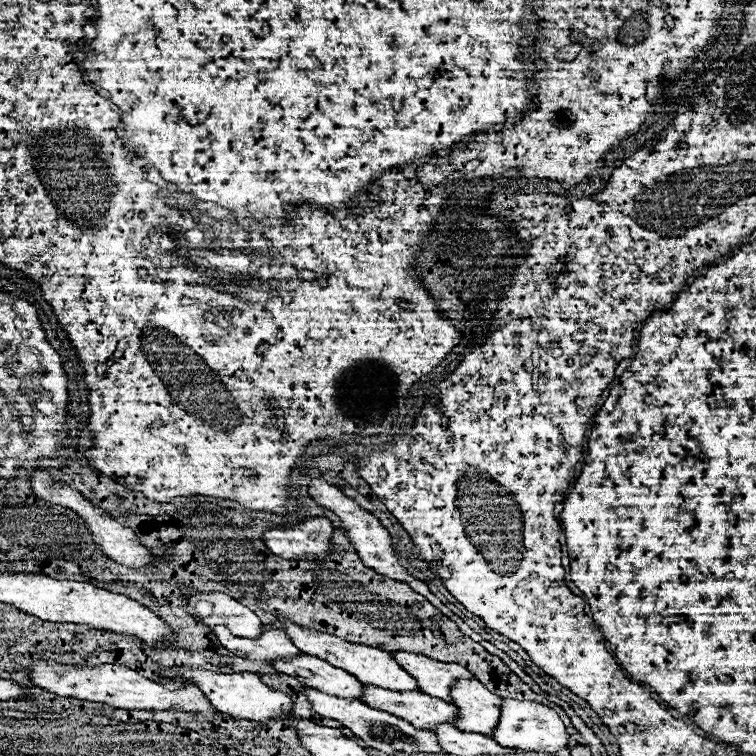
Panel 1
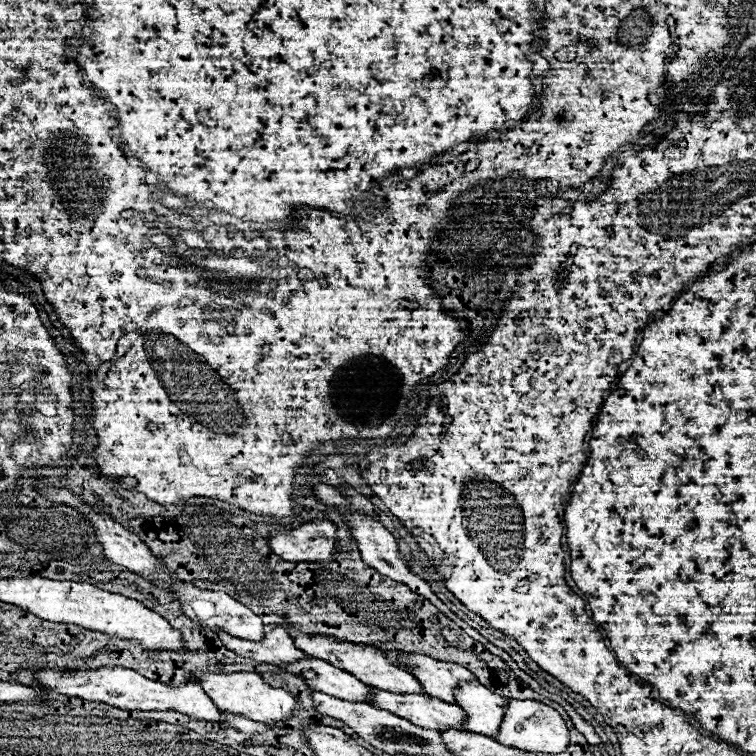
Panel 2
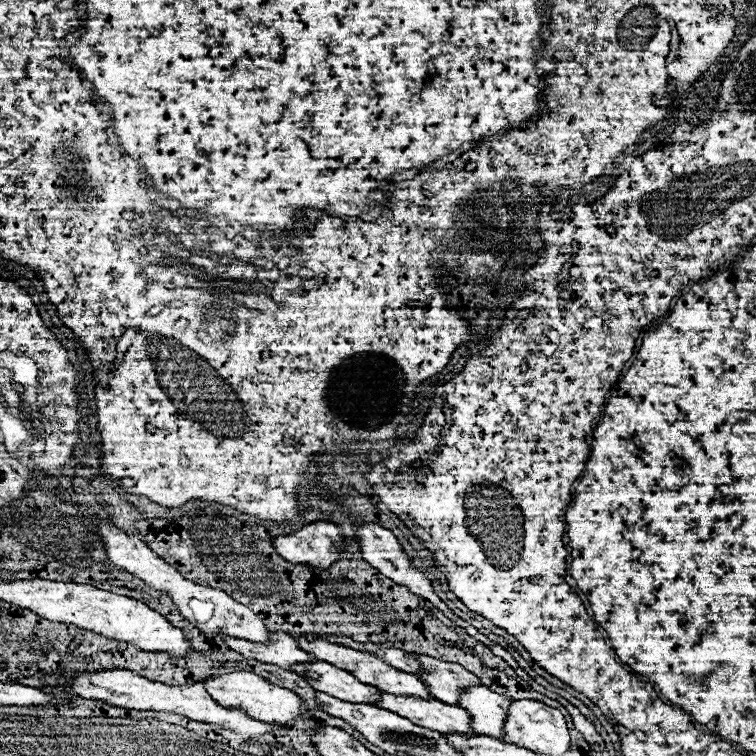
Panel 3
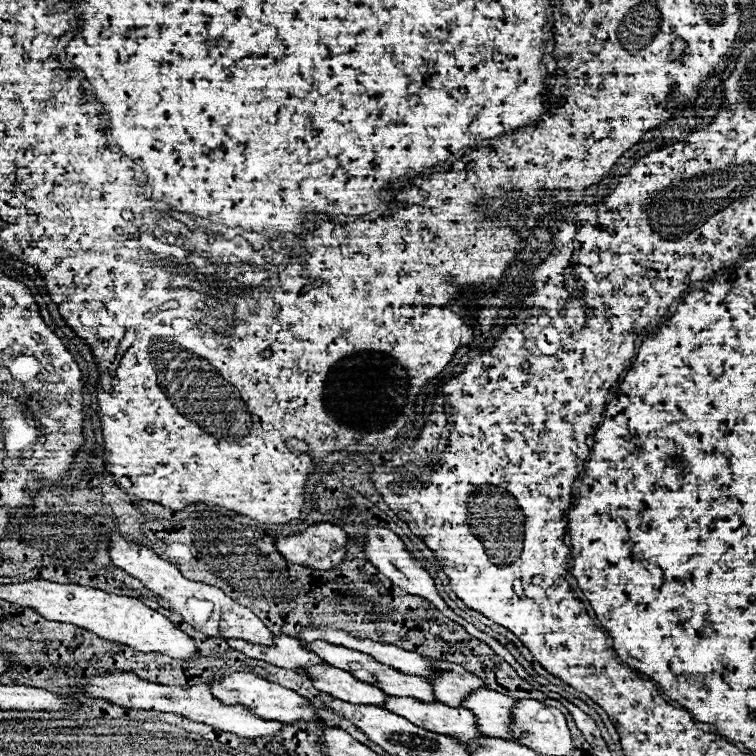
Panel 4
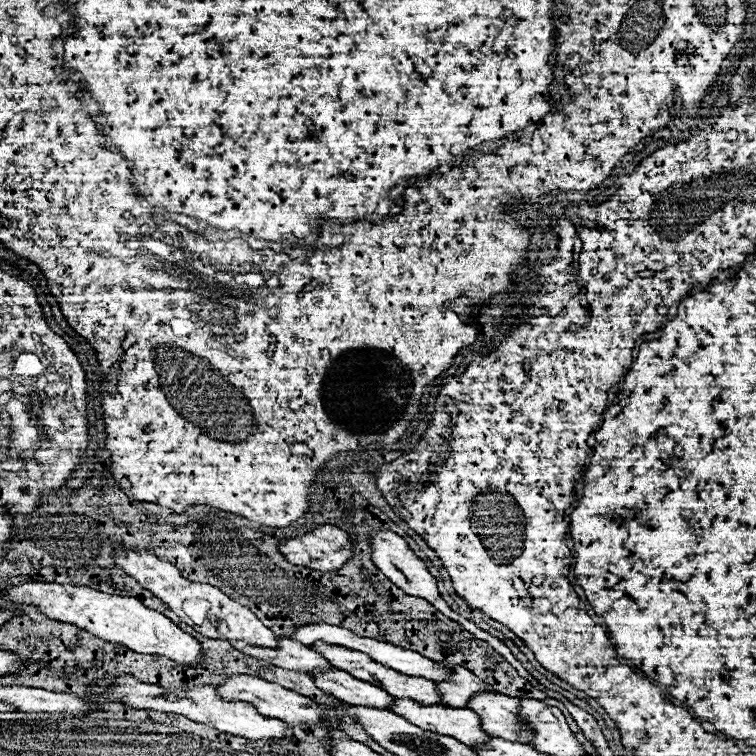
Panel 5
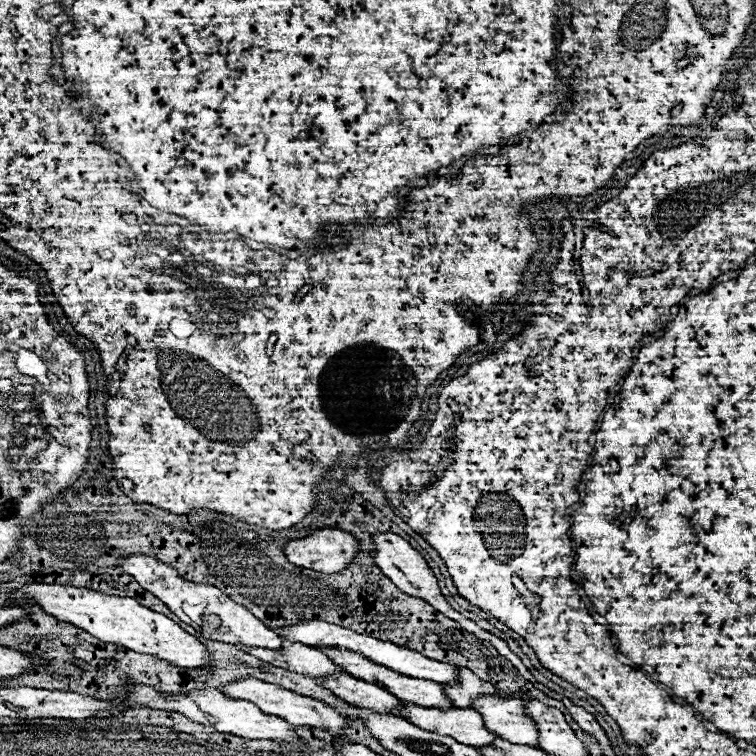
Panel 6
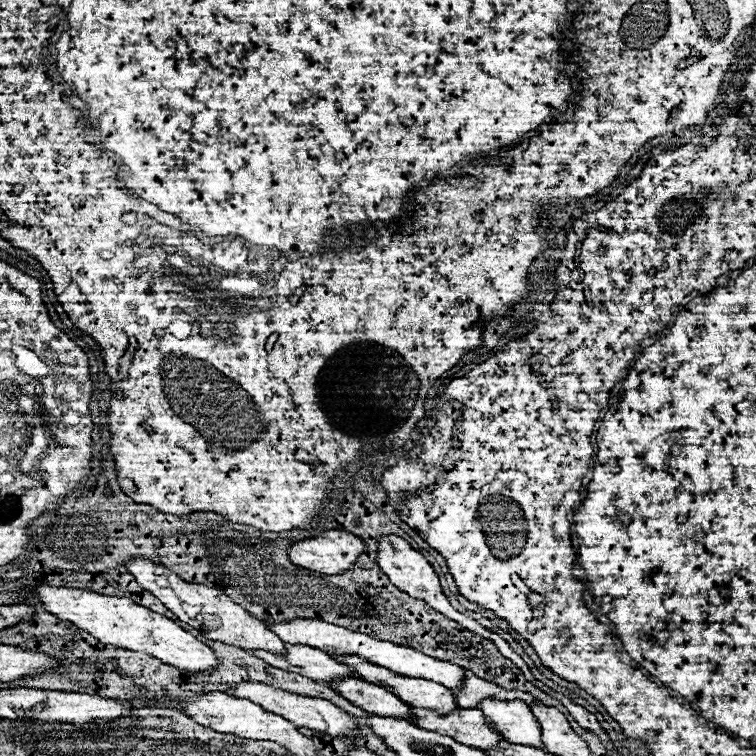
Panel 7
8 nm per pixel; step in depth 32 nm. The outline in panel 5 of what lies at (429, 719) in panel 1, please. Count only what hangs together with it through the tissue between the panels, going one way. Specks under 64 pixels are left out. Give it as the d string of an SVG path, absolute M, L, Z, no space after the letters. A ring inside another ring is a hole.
M396 698L396 702L392 704L392 712L408 718L408 722L420 726L422 730L448 734L468 746L486 744L488 740L492 740L492 736L482 730L480 716L470 708L422 706L406 698Z

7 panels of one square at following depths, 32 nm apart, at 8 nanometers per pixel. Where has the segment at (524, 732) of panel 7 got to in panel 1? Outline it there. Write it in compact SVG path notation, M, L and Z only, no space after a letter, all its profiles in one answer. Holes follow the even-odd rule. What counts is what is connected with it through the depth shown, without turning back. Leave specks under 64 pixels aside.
M476 678L472 680L458 680L452 688L452 704L460 706L460 722L456 728L466 730L466 732L478 732L478 734L492 734L500 722L500 706L502 698L486 690Z

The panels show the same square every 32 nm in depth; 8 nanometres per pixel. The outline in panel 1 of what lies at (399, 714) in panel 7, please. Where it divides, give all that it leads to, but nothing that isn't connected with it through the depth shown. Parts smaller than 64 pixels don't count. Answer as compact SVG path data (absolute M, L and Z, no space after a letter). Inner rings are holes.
M302 654L300 658L292 658L288 662L272 662L272 666L284 674L296 674L304 686L322 690L326 694L356 700L360 700L364 694L364 684L356 676L308 654Z

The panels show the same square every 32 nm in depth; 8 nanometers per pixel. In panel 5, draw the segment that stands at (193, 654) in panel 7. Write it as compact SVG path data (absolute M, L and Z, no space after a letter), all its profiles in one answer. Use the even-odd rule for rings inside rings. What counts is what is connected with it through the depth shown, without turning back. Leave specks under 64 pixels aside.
M28 582L22 586L8 588L4 598L18 604L32 604L42 610L52 620L74 624L90 634L102 638L104 642L122 644L140 654L158 654L168 660L178 662L180 666L196 666L202 664L204 654L202 646L196 638L182 632L170 618L164 614L146 608L140 600L130 596L114 596L104 594L88 586L64 586L54 582Z

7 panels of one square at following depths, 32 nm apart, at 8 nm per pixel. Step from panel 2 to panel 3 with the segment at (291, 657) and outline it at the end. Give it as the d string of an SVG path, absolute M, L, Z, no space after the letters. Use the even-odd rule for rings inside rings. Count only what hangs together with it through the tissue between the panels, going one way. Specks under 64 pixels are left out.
M286 632L270 634L268 644L244 642L240 638L224 638L224 642L228 644L230 650L236 650L236 652L244 654L246 658L254 658L254 660L260 660L266 664L274 664L274 666L280 666L286 670L292 668L294 664L300 664L300 662L318 662L318 658L314 654L300 650L296 638L288 636Z

